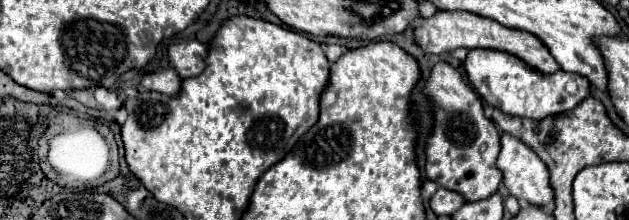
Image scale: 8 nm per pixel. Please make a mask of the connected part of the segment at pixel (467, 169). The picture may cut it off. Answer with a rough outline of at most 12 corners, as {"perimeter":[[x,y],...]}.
{"perimeter":[[448,63],[424,89],[426,175],[466,201],[502,183],[500,131]]}

